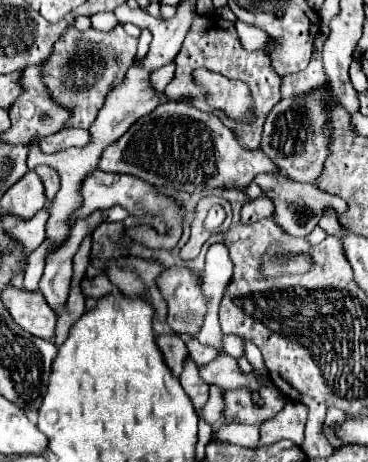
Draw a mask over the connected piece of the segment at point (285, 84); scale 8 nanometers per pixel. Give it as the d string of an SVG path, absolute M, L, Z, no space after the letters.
M321 25L317 38L314 40L313 52L307 68L297 74L291 74L282 78L281 96L288 98L307 95L310 91L321 90L328 84L328 77L323 72L322 50L323 42L329 36L328 25Z

